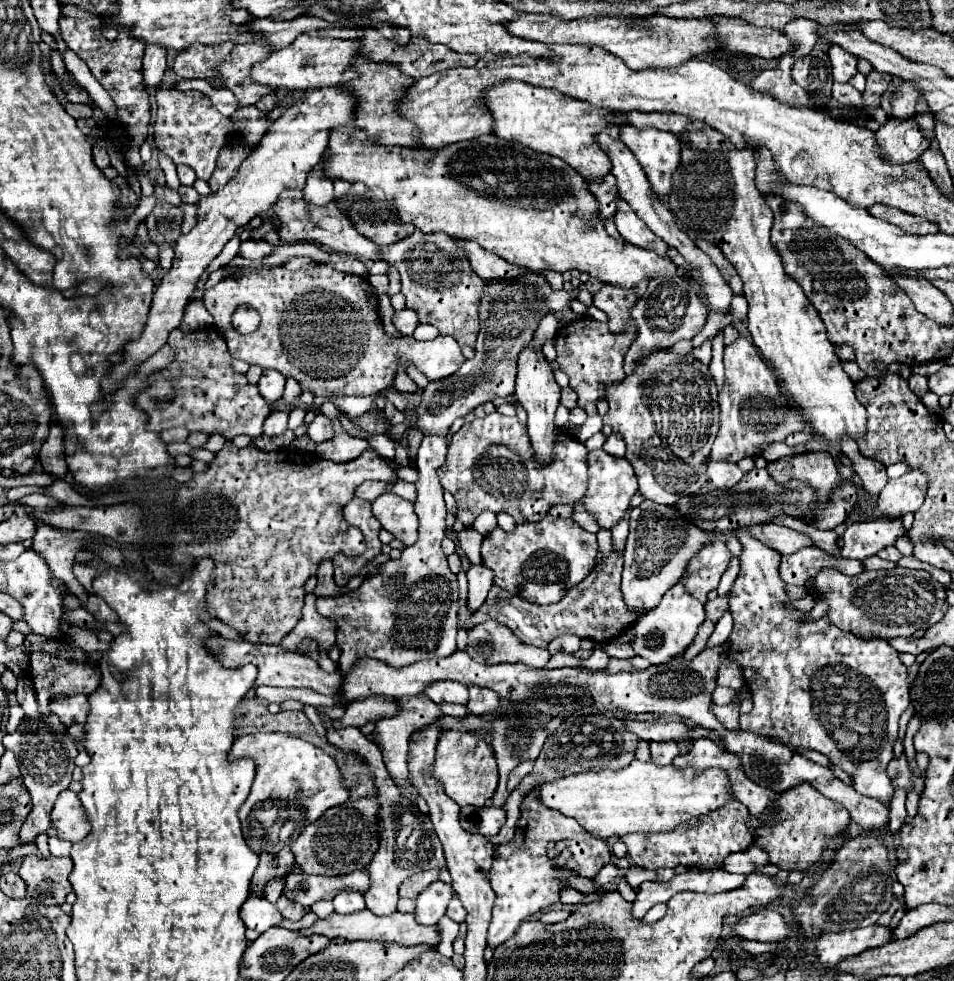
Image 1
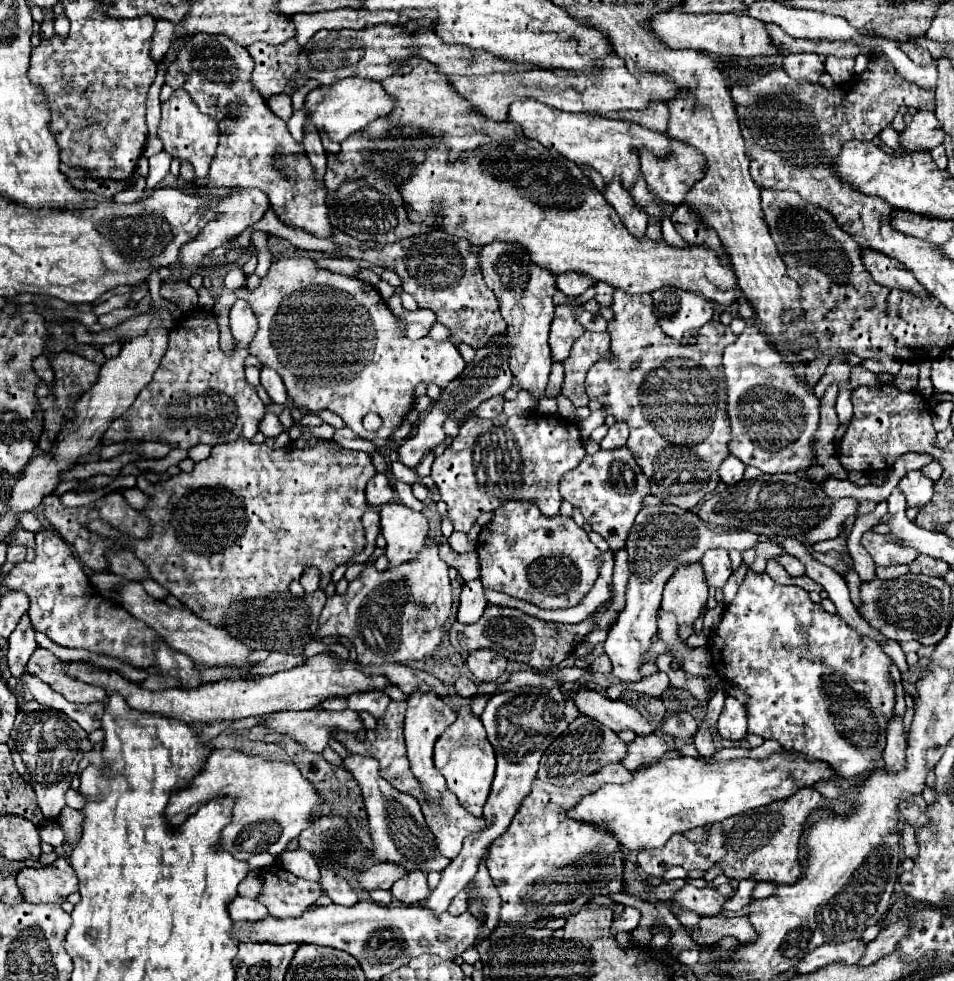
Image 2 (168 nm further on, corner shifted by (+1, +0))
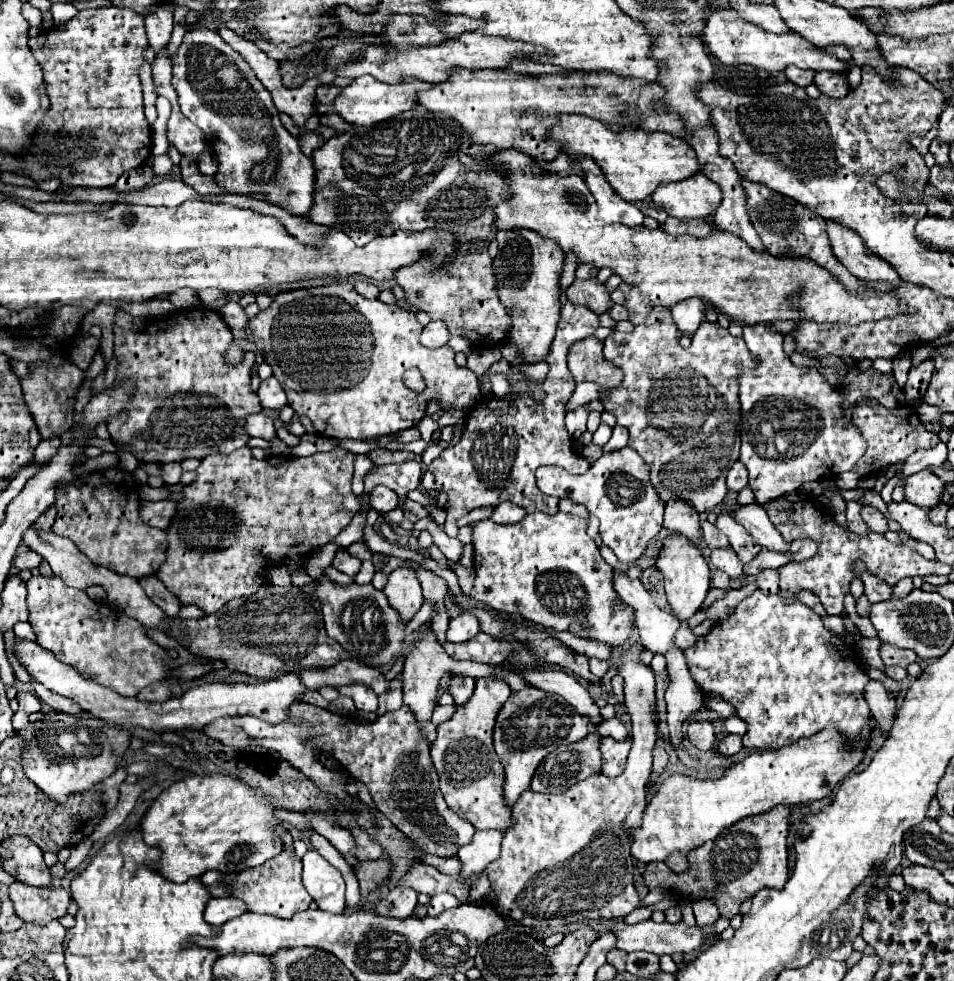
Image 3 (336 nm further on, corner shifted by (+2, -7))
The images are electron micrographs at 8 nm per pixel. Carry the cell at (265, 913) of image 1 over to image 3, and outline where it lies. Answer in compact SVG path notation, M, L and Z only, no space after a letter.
M229 896L229 898L215 898L215 900L209 900L209 908L205 908L205 920L219 928L227 920L237 918L237 916L241 916L245 912L249 912L249 908L239 898L233 898L233 896Z

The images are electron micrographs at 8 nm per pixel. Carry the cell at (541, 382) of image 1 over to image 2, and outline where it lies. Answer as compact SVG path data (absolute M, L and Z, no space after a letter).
M492 241L484 245L480 253L480 267L486 285L496 293L500 301L502 317L508 323L508 345L510 345L510 369L516 375L516 385L526 389L532 397L544 397L552 359L548 347L550 323L554 319L554 293L556 293L556 275L548 269L542 269L530 261L530 255L522 245Z

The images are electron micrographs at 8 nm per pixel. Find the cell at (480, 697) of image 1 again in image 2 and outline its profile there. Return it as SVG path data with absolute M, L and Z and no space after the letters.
M460 677L454 683L454 691L456 691L456 695L470 699L470 697L474 697L478 693L478 685L472 679L468 679L468 677Z

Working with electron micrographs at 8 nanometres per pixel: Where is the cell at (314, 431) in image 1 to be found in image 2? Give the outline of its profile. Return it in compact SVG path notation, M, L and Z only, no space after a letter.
M348 427L344 429L336 429L336 435L334 435L334 441L346 449L354 449L354 451L366 451L366 453L374 453L376 447L374 443L358 437L354 431L350 431Z

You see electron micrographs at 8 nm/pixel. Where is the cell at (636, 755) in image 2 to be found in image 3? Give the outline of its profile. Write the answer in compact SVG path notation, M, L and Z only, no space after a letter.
M611 738L601 740L601 754L603 754L603 768L601 772L605 776L619 776L625 770L625 762L631 750L631 740L615 742Z

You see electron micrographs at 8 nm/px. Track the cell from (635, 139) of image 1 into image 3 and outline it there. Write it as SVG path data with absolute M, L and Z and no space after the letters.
M697 172L685 180L661 184L651 194L651 202L679 220L701 218L717 208L721 202L721 190L713 180Z

